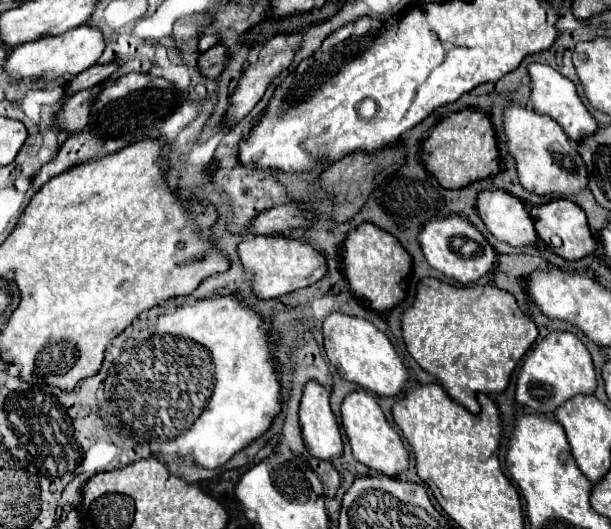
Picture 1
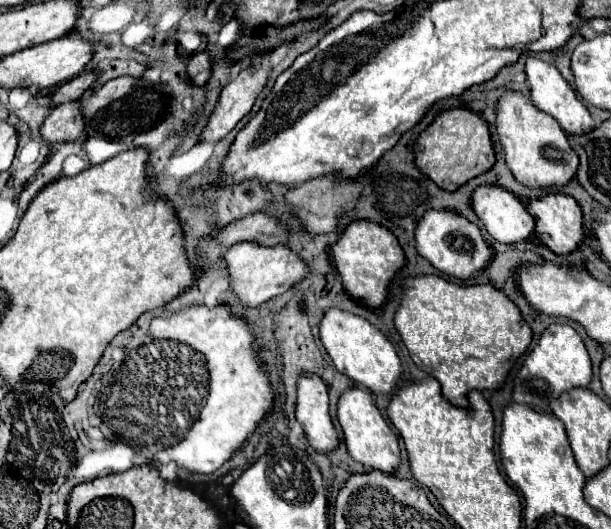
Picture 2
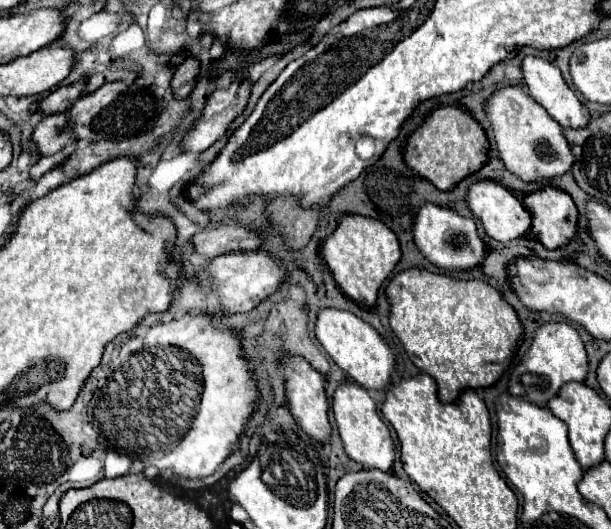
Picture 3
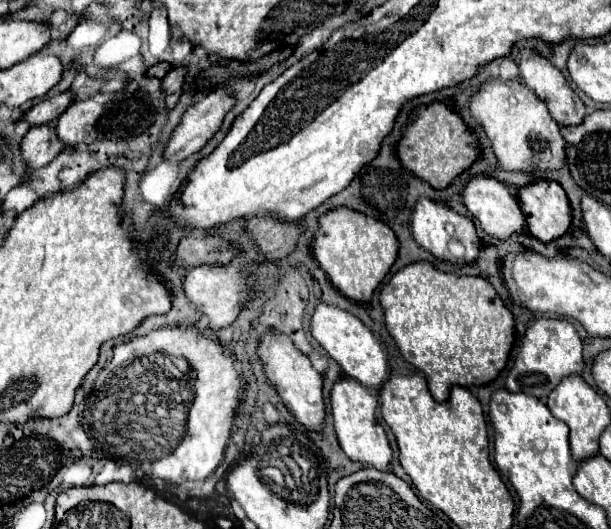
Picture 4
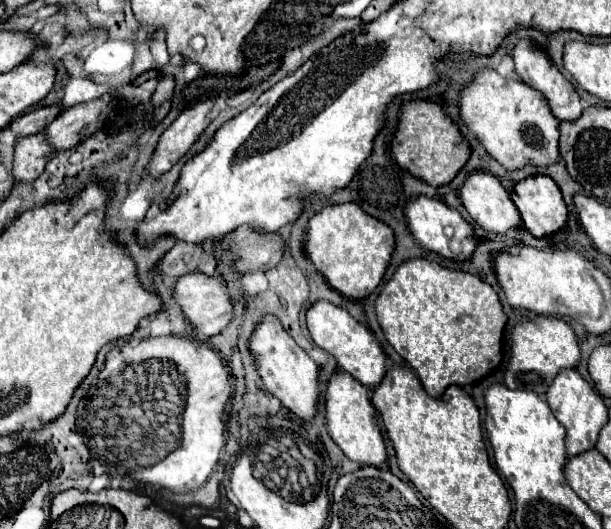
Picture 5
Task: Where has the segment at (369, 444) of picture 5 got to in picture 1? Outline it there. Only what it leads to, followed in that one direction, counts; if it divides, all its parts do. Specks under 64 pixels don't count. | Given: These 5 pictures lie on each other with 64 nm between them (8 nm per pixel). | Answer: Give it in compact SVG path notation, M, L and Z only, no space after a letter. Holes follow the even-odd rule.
M366 390L350 392L342 402L342 426L348 436L352 454L358 462L366 464L370 470L376 470L386 476L398 476L402 470L408 468L408 450L404 448L398 432L388 424L386 416L382 414L374 394Z

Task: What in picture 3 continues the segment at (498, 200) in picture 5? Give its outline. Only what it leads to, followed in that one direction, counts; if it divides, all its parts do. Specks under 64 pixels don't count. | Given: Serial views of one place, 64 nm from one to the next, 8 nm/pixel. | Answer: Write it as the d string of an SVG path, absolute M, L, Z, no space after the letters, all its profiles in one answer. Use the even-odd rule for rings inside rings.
M480 180L470 186L468 208L482 222L486 234L494 240L508 242L508 240L524 236L530 230L530 214L524 210L522 202L508 188L504 188L502 184L494 182L494 180Z

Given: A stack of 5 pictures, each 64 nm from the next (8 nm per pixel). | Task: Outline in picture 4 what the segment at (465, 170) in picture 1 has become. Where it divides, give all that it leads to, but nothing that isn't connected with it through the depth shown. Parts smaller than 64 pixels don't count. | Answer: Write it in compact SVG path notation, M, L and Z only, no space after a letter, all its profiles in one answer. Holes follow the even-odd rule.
M434 102L430 106L418 106L398 142L398 158L402 166L428 182L432 188L446 188L460 172L464 172L476 156L480 146L476 136L464 126L462 118L448 110L444 104Z

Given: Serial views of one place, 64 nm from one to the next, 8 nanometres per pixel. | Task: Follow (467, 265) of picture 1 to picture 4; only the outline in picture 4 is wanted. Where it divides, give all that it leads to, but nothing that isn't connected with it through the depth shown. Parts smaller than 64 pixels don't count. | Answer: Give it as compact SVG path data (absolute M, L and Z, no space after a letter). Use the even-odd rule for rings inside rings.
M420 198L412 210L412 236L424 250L428 250L436 258L440 258L444 262L452 262L452 264L474 262L480 252L480 246L482 246L470 218L464 218L458 212L454 212L452 208L448 208L446 204L434 202L430 198ZM454 244L458 244L458 250L454 248ZM460 248L464 248L464 252Z

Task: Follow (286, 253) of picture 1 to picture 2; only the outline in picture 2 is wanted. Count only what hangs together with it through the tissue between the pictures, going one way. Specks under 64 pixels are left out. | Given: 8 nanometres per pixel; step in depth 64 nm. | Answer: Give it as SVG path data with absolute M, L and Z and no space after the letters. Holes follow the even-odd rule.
M242 242L242 244L228 248L222 256L222 264L228 270L230 290L244 308L256 308L262 302L266 302L278 294L284 294L288 288L292 288L296 282L300 282L308 272L302 258L296 256L294 252L290 252L288 248L284 248L284 246L266 248L266 246L258 246L254 242Z

